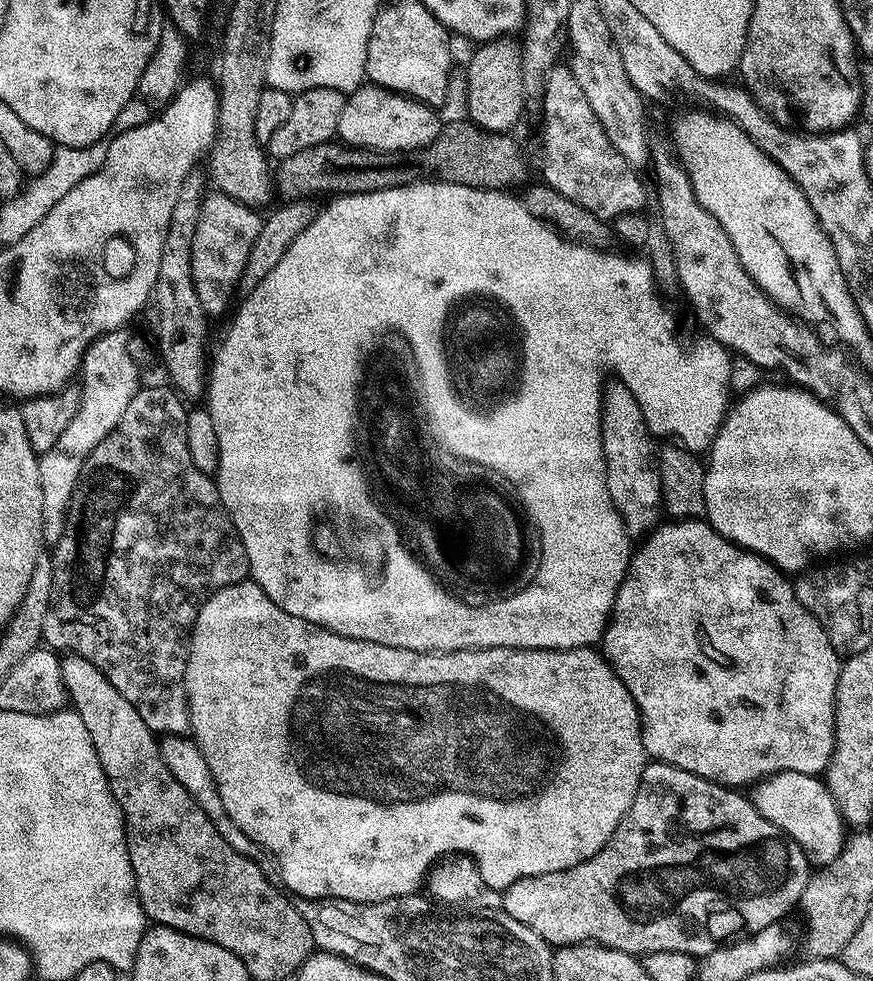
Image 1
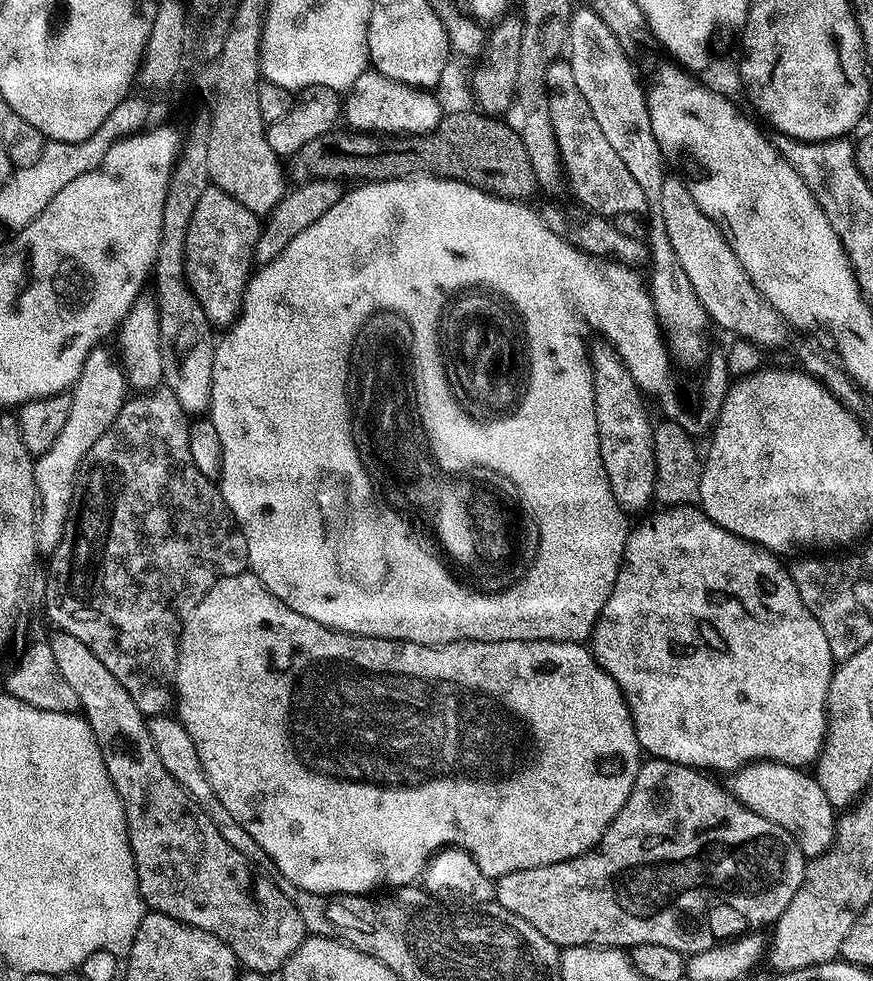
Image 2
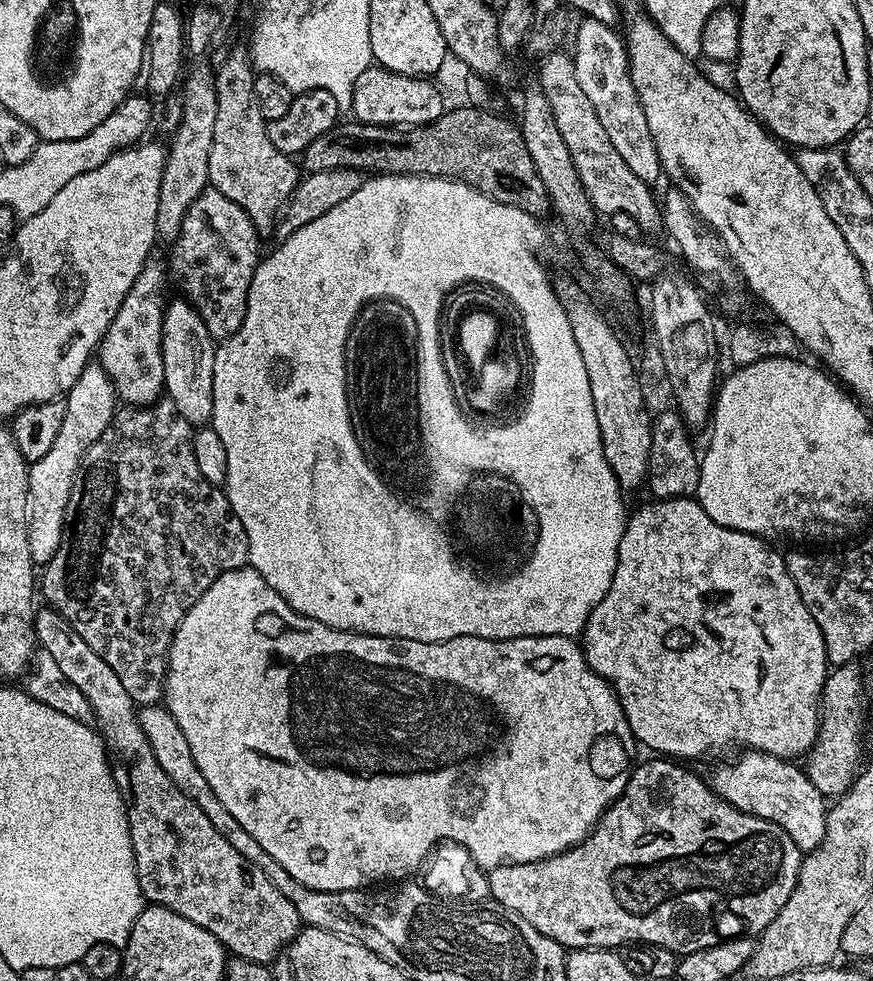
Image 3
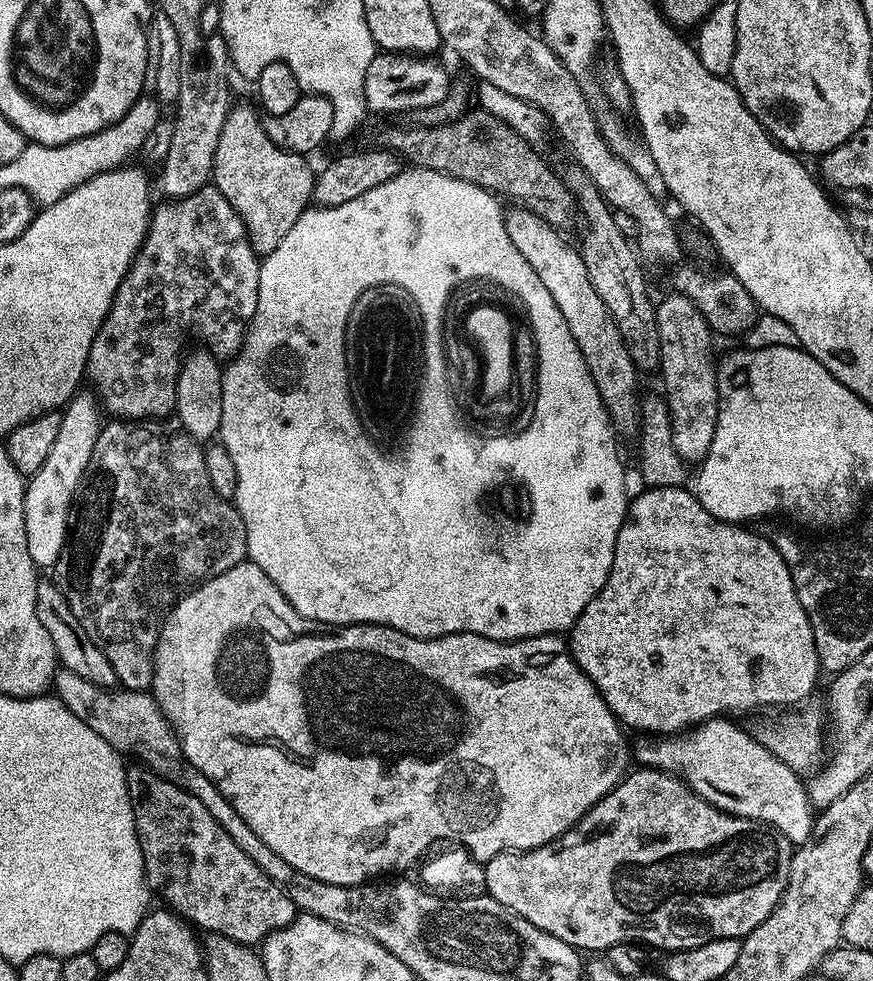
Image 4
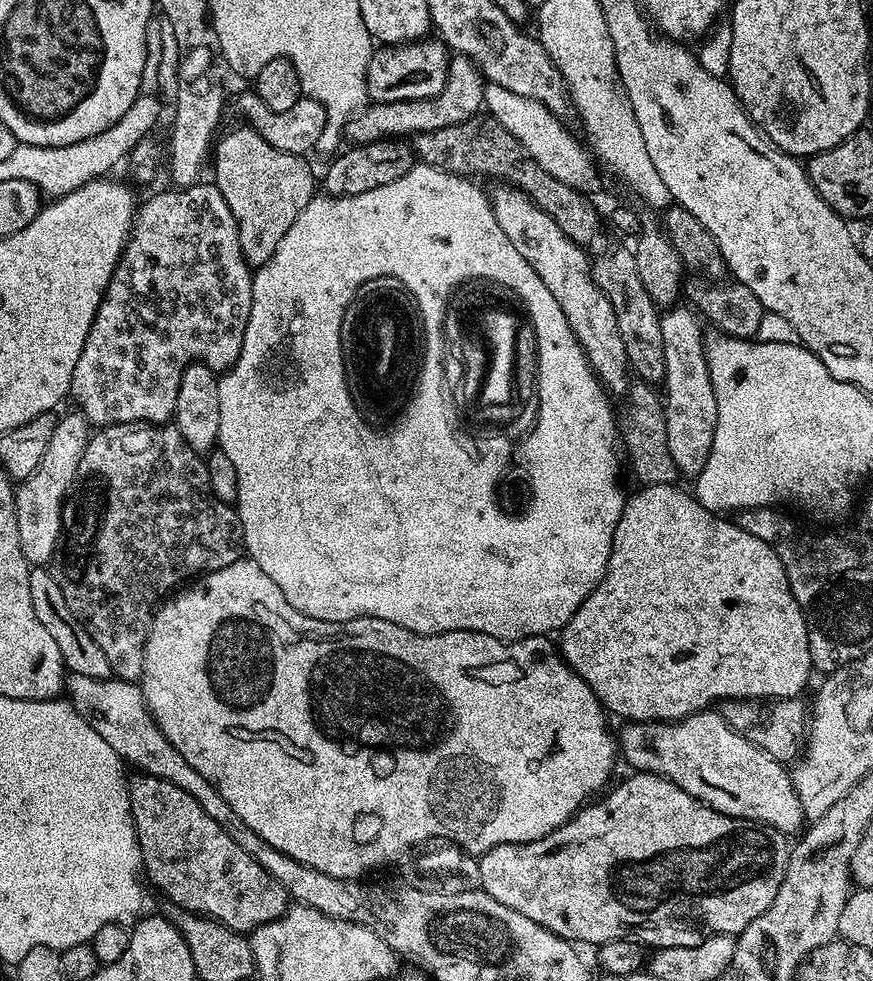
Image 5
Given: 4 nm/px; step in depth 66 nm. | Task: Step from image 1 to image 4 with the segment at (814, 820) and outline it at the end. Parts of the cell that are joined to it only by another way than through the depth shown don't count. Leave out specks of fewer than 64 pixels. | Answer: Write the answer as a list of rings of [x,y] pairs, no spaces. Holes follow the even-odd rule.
[[[731,719],[706,720],[691,734],[673,734],[661,740],[641,739],[644,741],[634,748],[635,759],[637,756],[643,767],[659,768],[680,777],[706,803],[732,816],[770,824],[793,846],[807,844],[812,838],[814,805],[805,781],[763,748],[751,731],[743,732],[728,720]]]

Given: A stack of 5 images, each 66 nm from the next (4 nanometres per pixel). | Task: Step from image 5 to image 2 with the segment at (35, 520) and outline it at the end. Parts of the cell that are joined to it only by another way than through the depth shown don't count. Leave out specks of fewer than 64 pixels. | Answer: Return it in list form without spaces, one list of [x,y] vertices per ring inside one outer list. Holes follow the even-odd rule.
[[[104,346],[92,349],[82,366],[80,376],[71,389],[72,402],[70,414],[66,418],[66,426],[62,426],[58,439],[54,441],[54,446],[50,446],[46,454],[35,457],[32,465],[38,501],[36,542],[40,554],[52,553],[61,541],[67,511],[72,507],[76,475],[82,458],[86,458],[90,446],[94,446],[94,442],[98,442],[98,438],[106,434],[114,418],[118,418],[120,407],[124,405],[130,385],[121,361],[113,353],[112,356],[104,349]]]

